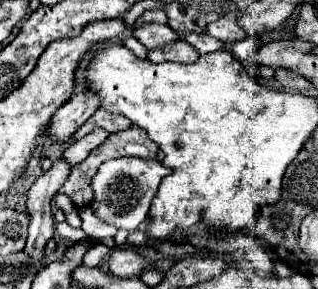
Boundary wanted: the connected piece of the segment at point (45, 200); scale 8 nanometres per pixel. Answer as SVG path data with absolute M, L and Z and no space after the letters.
M58 158L48 172L44 172L32 188L26 192L26 210L30 216L28 226L28 242L26 242L26 256L34 256L42 260L46 244L54 238L54 216L52 216L52 198L56 196L58 188L64 184L66 176L70 174L70 166Z

